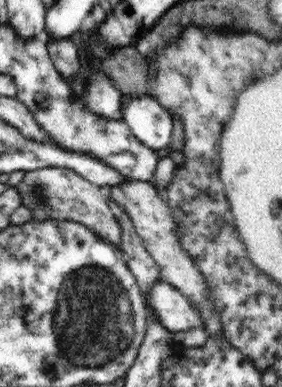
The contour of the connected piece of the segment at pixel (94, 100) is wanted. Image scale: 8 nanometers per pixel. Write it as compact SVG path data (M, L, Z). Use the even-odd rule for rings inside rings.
M95 71L86 81L84 102L86 108L95 115L105 119L124 119L121 98L124 97L112 80L102 71Z

